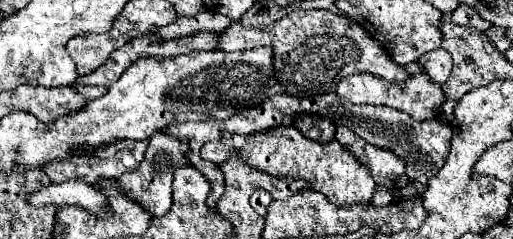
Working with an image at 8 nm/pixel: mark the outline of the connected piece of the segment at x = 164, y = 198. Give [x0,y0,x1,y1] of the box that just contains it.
[119,132,191,218]

